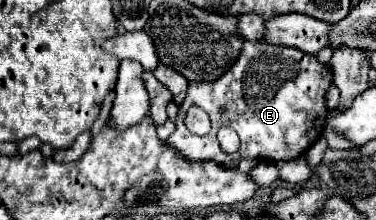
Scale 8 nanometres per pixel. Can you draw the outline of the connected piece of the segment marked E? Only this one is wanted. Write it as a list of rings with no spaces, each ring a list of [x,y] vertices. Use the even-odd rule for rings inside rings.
[[[246,41],[242,45],[242,51],[234,63],[234,67],[230,67],[230,71],[226,71],[222,77],[218,77],[216,81],[210,83],[194,83],[190,81],[188,93],[178,109],[178,121],[176,121],[176,131],[168,137],[166,145],[170,149],[176,151],[176,155],[180,155],[186,161],[216,161],[220,167],[238,167],[238,163],[242,159],[260,159],[266,163],[272,161],[290,161],[296,159],[300,155],[306,153],[306,149],[322,135],[324,125],[326,125],[326,115],[328,115],[328,107],[326,107],[326,91],[328,87],[334,83],[334,73],[328,65],[320,63],[316,59],[316,55],[306,55],[300,49],[294,47],[280,47],[280,45],[272,45],[266,41]],[[196,105],[200,109],[204,109],[210,115],[212,121],[212,131],[204,137],[192,135],[190,131],[186,131],[184,125],[184,115],[186,111]],[[220,125],[228,125],[232,127],[238,135],[240,135],[240,149],[236,153],[224,153],[218,145],[216,133],[220,129]]]

